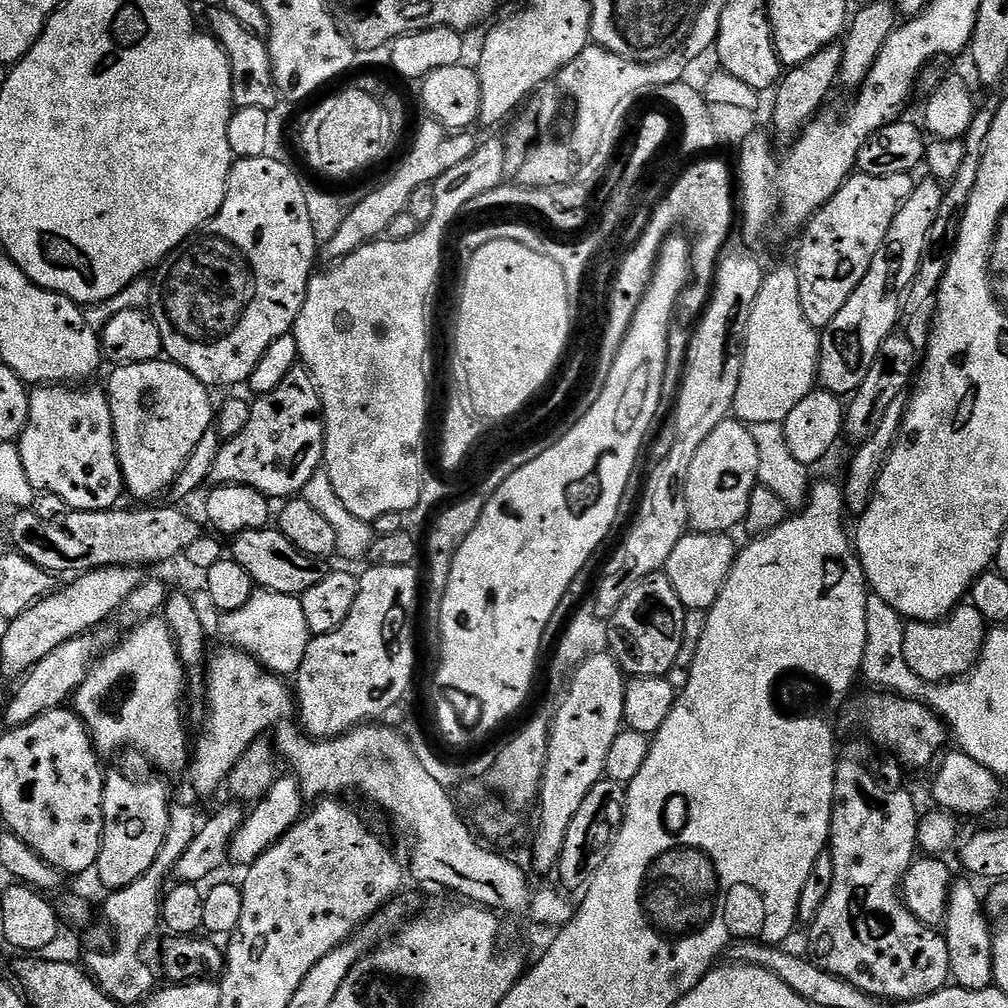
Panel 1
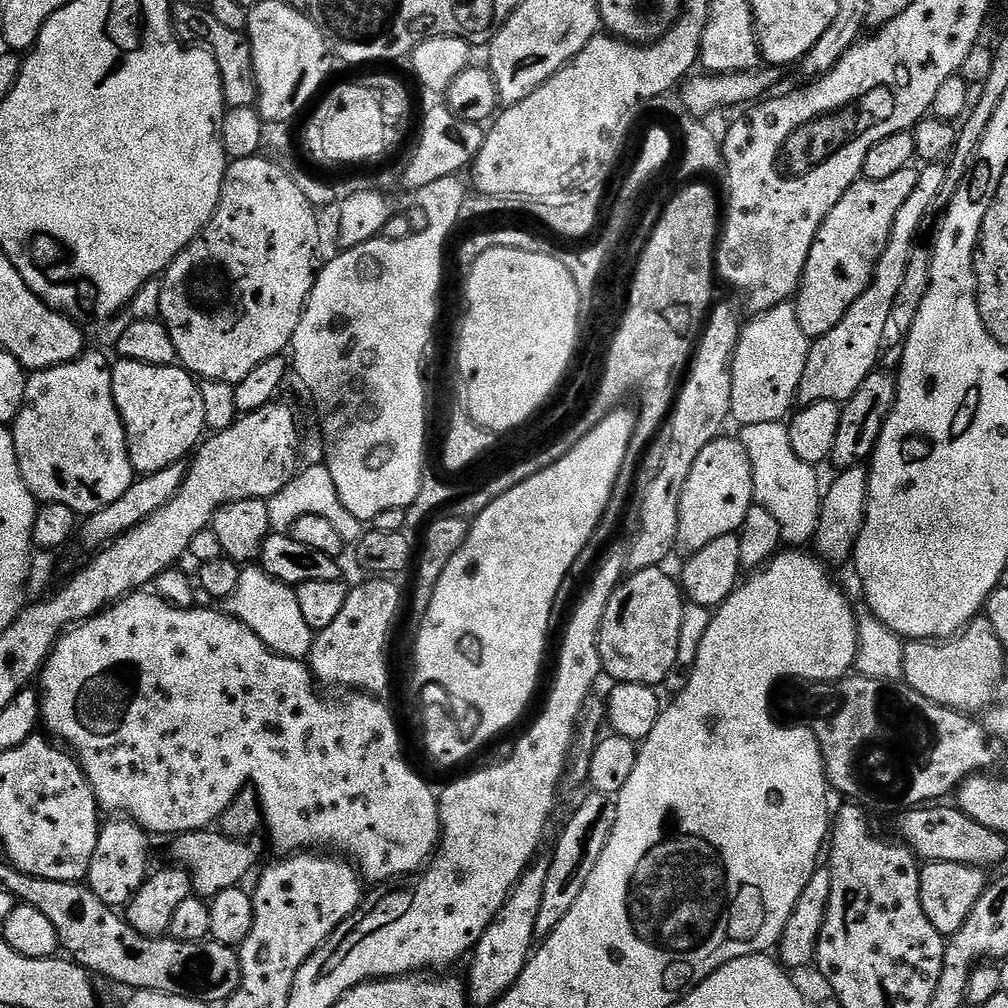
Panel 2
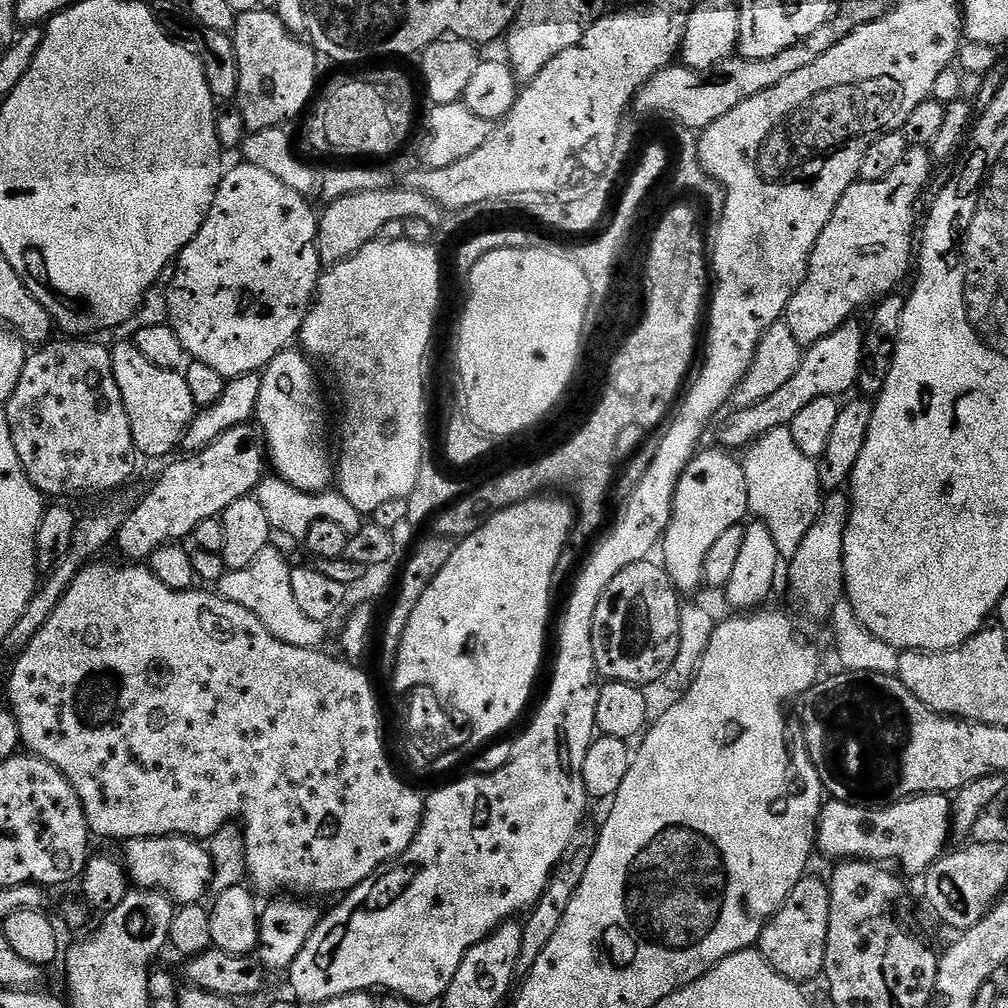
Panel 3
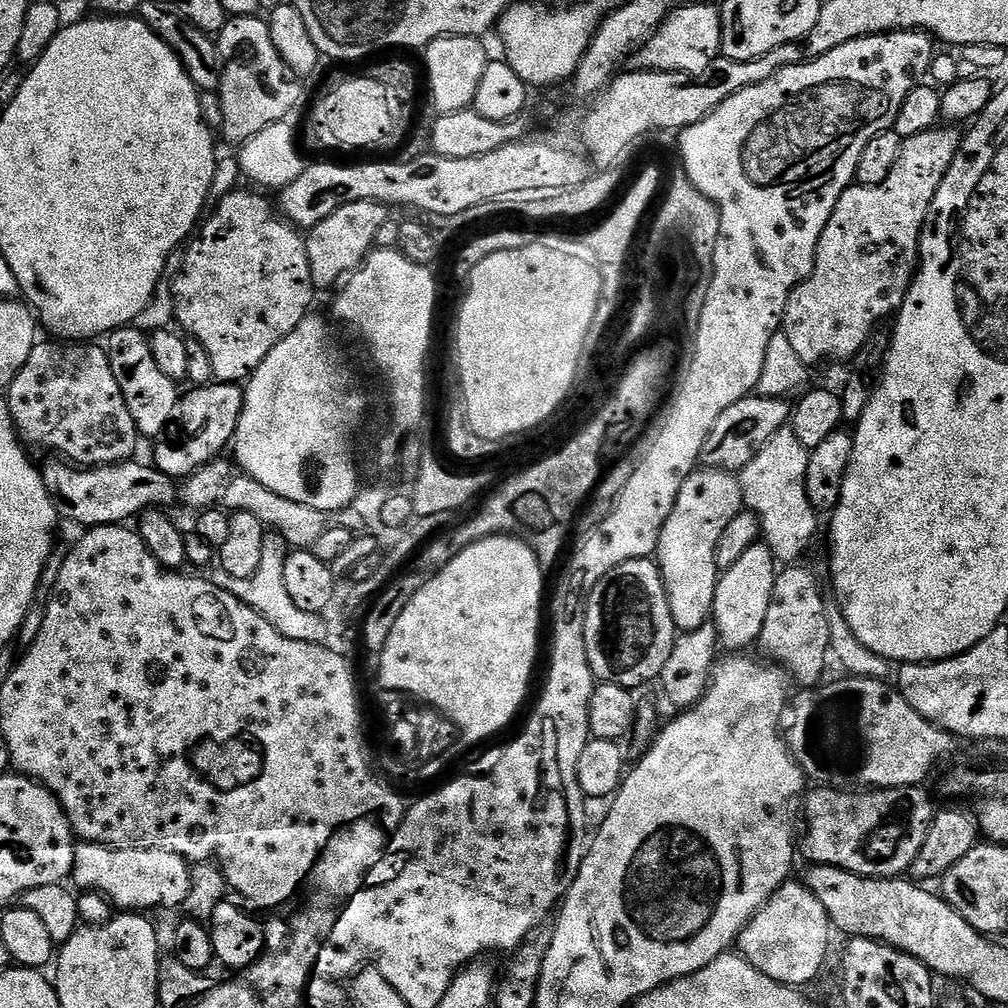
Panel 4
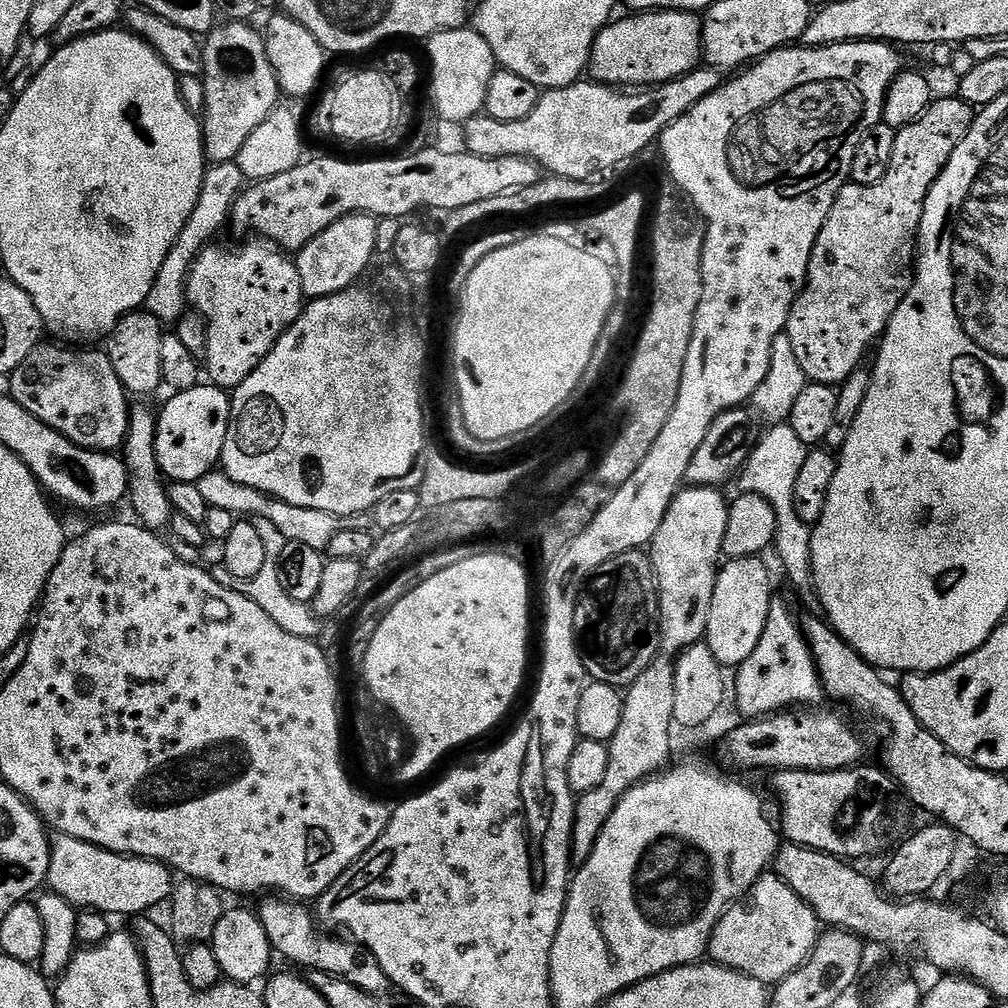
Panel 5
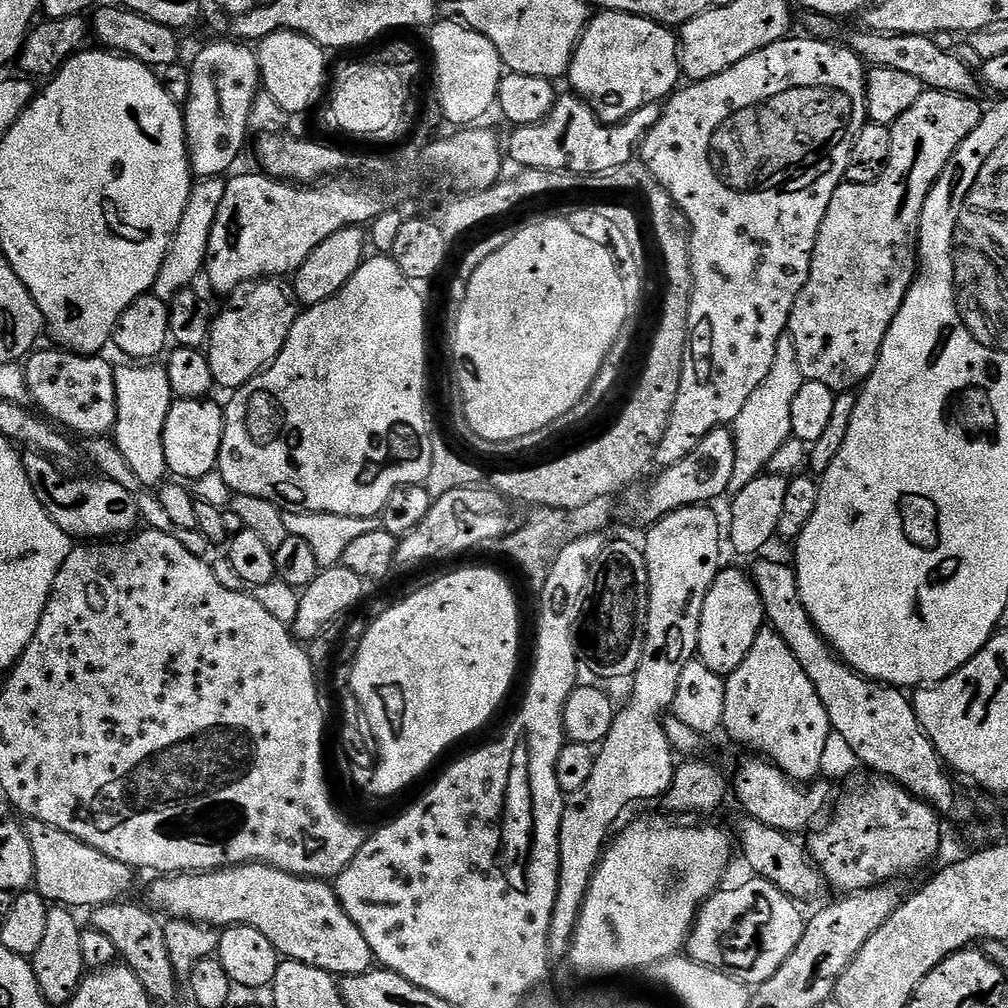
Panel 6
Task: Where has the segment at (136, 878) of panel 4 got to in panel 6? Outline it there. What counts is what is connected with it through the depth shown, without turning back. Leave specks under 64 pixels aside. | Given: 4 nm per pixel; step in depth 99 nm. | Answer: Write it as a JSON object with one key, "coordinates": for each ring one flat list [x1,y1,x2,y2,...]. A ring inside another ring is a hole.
{"coordinates":[[25,819,23,826,34,854,34,888,45,900,72,910,91,910,127,897,124,895,131,890,134,876,131,866,94,850,94,846,86,846,86,842,54,826,46,826,46,822]]}

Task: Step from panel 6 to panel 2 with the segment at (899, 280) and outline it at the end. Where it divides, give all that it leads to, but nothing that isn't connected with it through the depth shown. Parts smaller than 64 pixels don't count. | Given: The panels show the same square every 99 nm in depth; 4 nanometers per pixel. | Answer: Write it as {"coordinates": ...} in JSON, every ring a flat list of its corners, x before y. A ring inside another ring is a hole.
{"coordinates":[[909,166,898,170,890,178,881,180,859,179,838,198,838,206,826,214,810,254,806,258,800,287,794,297,798,322,810,338,824,336,850,310,850,306,868,289,882,250,894,226,894,214,910,198,918,183,919,171]]}

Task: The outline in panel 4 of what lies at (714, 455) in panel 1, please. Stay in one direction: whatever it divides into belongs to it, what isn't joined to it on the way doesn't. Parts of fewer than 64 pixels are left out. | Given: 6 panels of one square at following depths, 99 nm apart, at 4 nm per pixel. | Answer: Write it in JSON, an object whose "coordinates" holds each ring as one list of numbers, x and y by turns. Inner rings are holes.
{"coordinates":[[700,466,682,482,678,502,674,502,674,510,670,510,666,526,662,526,662,538,658,538,654,557,666,586,670,614,680,632,696,630,709,623,718,579,718,538,722,538,722,530,730,526,730,518,737,516,744,507,740,482,733,473]]}

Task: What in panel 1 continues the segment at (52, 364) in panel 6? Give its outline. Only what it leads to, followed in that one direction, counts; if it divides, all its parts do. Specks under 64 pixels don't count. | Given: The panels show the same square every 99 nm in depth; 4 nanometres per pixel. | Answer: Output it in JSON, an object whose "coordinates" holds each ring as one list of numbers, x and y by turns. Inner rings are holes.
{"coordinates":[[36,386,30,392,30,418,26,422,26,430,22,430,18,447,20,457,22,458,22,470,26,470,26,478,30,482,30,486,37,492,49,492,50,494,58,494,58,498,62,498,62,502,69,509,77,512,106,512,117,507,116,504,120,500,120,495,125,495,124,475,120,469,118,462,118,454,116,453,116,439,114,438,114,430,112,429,112,415,110,414,110,406,108,405,108,397,103,391,100,392,96,388,88,388,92,386]]}

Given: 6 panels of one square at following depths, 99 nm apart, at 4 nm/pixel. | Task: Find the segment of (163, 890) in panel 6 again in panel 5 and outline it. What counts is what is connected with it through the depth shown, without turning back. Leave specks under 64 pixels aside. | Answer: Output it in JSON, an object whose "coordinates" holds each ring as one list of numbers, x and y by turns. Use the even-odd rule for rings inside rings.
{"coordinates":[[284,898,265,900,268,901,258,908,258,915,272,943,273,953,280,955,281,952,290,963,301,964,304,970,341,976,346,982,354,982,354,986,370,994,384,994,389,991,388,975,382,970,382,966,378,966,378,958,374,958,374,954,370,954,364,945,348,938,339,940,336,937,339,935,336,934,320,936,317,917,309,909,308,913,303,903,289,902]]}

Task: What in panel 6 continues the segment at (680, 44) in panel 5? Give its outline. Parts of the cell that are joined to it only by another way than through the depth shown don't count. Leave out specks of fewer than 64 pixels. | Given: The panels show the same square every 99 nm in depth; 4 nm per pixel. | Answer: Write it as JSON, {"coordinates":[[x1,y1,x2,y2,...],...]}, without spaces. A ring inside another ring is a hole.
{"coordinates":[[597,11,580,35,566,80,603,124,620,124,634,110,667,101,677,91,682,80,677,33,667,24,629,12]]}

